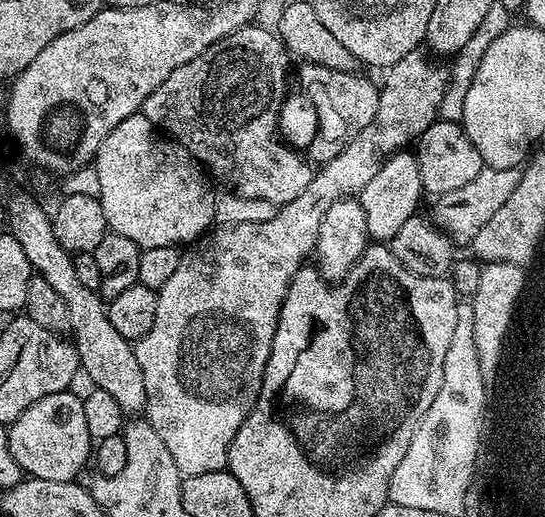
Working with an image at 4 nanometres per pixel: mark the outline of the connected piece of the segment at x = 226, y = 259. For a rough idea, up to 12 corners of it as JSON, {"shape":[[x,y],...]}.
{"shape":[[449,69],[373,123],[262,223],[204,233],[134,342],[183,477],[227,469],[325,211],[437,120]]}

